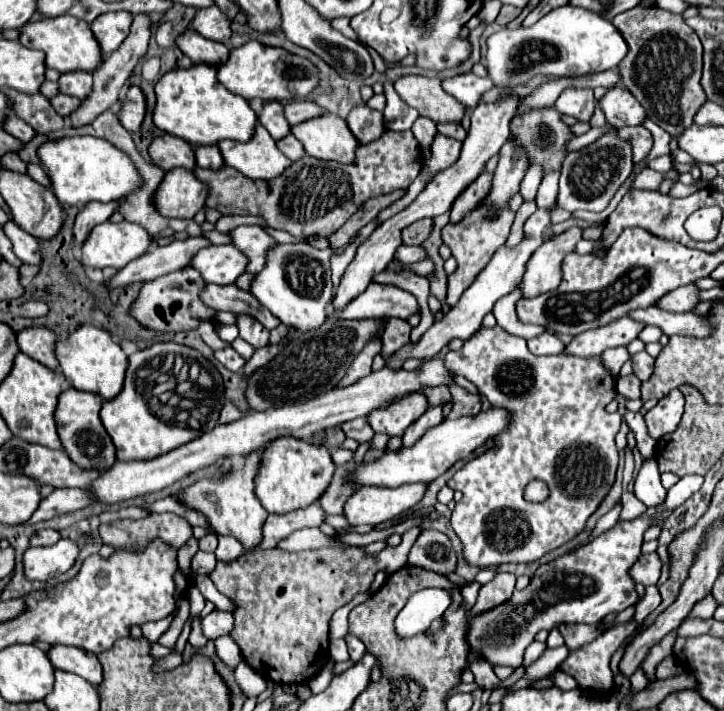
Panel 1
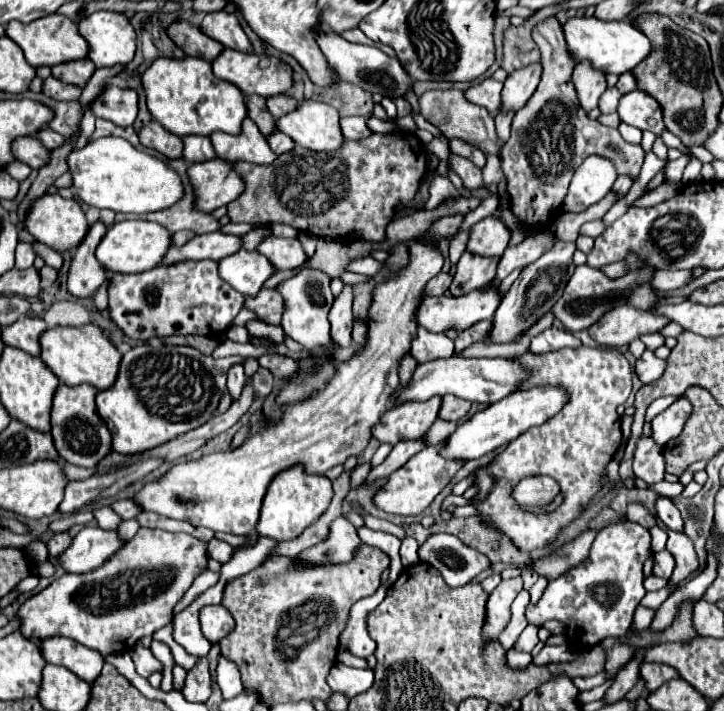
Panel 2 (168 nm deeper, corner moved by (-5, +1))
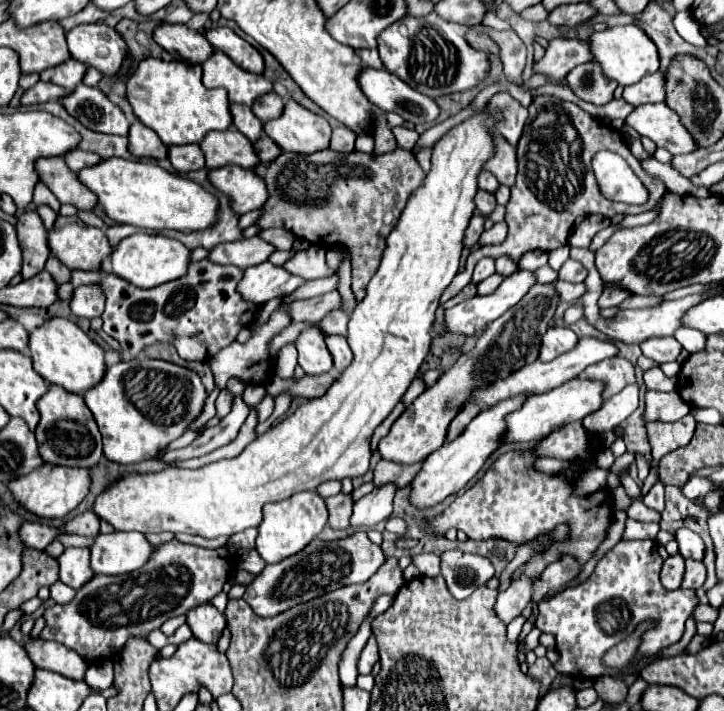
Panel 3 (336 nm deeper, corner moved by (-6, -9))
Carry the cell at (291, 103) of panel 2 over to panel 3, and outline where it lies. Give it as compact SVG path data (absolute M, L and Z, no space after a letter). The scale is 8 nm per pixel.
M268 93L268 95L262 95L258 97L254 103L252 103L252 113L262 121L270 121L270 119L276 119L284 109L284 101L276 95L276 93Z

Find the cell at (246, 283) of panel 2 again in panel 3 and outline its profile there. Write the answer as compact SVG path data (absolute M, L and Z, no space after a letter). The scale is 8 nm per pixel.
M270 261L260 263L256 267L248 267L244 271L244 279L240 281L240 293L244 299L264 305L270 299L292 293L304 279L288 273L284 267L276 267Z

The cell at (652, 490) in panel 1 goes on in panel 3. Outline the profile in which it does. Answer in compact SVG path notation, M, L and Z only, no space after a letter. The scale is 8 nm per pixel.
M678 529L676 531L676 541L680 547L680 553L686 559L694 559L694 561L702 561L704 559L704 541L688 529Z

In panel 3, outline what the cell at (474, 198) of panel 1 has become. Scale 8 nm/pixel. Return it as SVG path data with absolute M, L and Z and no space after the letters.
M480 259L476 269L474 269L474 277L472 277L472 283L480 283L484 281L486 277L490 277L494 273L494 259Z

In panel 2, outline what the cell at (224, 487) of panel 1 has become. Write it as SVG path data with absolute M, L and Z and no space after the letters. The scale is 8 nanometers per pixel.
M421 237L411 245L407 269L391 275L373 291L369 341L365 349L357 349L349 361L337 365L337 373L323 393L315 393L311 401L289 405L275 429L263 429L263 433L247 437L241 447L179 463L161 479L147 483L133 497L143 511L191 521L193 525L203 525L213 531L249 535L259 523L261 501L271 479L283 471L285 465L305 465L311 473L325 473L345 463L349 455L359 457L371 439L369 429L387 411L387 401L399 385L397 367L401 357L411 349L411 339L417 329L415 309L425 283L443 267L443 255L427 245L425 239L427 237Z

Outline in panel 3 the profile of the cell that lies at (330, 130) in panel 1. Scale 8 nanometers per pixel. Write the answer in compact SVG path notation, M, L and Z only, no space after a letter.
M288 99L278 119L264 123L264 133L278 143L282 151L316 153L330 143L330 125L324 117L304 109L294 99Z

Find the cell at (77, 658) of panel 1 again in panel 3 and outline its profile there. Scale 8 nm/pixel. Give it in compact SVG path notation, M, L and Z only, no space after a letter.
M40 637L28 639L24 649L38 669L56 671L56 673L60 673L64 677L72 677L72 679L84 679L88 665L80 655L76 655L76 651L68 651L64 645L44 641Z

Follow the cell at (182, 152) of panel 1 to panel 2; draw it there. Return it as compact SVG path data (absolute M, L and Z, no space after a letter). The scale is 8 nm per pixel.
M151 121L141 133L139 133L141 145L147 149L155 149L167 159L181 159L183 157L183 139L173 135L171 131L163 129L157 121Z

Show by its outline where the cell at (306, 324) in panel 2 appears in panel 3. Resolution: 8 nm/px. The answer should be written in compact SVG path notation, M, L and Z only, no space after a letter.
M306 329L298 339L298 365L306 375L322 375L332 369L332 355L324 343L320 329Z

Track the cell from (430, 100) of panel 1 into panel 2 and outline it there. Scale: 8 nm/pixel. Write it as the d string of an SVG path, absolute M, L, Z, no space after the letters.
M429 89L429 91L425 91L425 93L419 97L419 109L421 109L421 115L423 115L429 123L433 123L447 139L459 137L459 139L463 139L463 141L473 143L473 145L479 147L481 151L487 151L487 153L497 153L497 151L499 151L493 117L487 113L487 109L469 103L461 91L457 91L457 89L447 89L447 91Z

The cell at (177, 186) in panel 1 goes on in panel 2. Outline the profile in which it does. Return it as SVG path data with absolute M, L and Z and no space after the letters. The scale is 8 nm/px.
M223 159L189 165L187 175L195 193L195 209L203 213L235 201L243 191L243 181Z

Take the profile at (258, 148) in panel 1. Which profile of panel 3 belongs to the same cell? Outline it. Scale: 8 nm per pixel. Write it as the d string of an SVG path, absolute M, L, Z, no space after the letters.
M234 127L226 131L208 133L200 147L204 149L208 169L218 169L226 165L240 165L244 169L252 169L258 165L252 143Z

